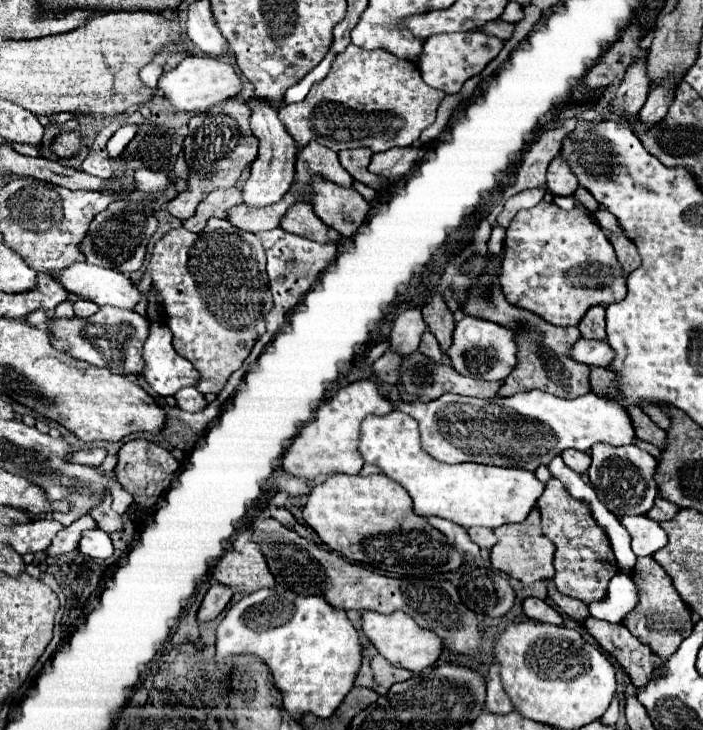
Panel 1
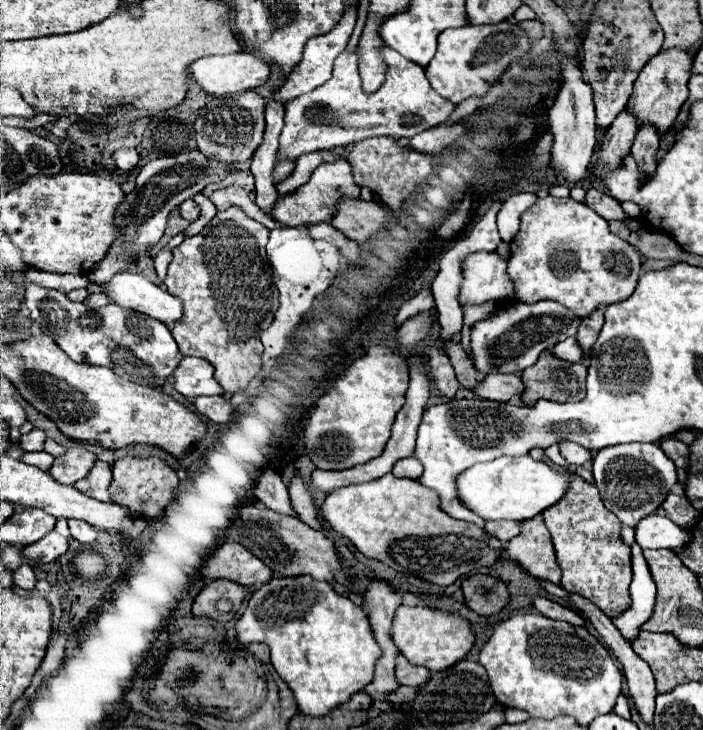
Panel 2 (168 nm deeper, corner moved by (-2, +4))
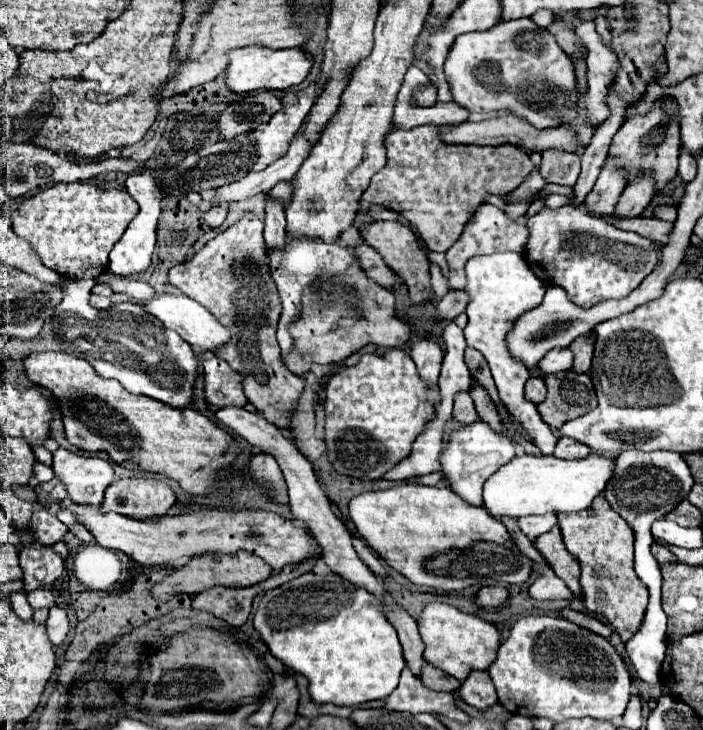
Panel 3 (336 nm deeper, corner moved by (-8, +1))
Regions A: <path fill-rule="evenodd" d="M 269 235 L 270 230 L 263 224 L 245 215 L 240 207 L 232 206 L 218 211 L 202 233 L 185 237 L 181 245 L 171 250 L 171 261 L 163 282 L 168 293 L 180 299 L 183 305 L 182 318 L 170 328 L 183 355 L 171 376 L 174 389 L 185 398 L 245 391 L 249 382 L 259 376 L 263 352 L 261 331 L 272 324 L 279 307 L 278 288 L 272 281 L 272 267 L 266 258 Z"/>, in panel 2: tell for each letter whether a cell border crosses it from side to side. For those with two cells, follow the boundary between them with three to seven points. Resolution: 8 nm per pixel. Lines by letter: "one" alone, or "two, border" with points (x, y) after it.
A: two, border (183, 356), (193, 355), (207, 360), (213, 368), (213, 378), (224, 391)

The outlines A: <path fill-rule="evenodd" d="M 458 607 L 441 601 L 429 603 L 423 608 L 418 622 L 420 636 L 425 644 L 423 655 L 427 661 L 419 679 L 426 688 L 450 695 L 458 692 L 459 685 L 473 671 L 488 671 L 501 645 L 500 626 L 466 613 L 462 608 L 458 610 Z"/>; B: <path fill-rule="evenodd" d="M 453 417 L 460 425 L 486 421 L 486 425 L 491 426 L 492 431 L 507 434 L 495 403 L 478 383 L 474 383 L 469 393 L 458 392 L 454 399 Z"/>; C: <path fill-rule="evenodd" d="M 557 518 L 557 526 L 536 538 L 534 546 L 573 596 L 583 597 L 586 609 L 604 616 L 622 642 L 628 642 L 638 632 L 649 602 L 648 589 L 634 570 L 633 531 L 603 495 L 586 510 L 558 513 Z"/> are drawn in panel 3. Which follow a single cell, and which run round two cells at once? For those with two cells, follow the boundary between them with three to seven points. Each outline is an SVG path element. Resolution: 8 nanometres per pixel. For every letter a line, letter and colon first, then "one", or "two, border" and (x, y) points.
A: two, border (427, 663), (436, 665), (462, 682)
B: two, border (469, 393), (474, 407), (479, 420)
C: two, border (557, 525), (565, 547), (577, 560), (580, 569), (579, 583), (583, 596)

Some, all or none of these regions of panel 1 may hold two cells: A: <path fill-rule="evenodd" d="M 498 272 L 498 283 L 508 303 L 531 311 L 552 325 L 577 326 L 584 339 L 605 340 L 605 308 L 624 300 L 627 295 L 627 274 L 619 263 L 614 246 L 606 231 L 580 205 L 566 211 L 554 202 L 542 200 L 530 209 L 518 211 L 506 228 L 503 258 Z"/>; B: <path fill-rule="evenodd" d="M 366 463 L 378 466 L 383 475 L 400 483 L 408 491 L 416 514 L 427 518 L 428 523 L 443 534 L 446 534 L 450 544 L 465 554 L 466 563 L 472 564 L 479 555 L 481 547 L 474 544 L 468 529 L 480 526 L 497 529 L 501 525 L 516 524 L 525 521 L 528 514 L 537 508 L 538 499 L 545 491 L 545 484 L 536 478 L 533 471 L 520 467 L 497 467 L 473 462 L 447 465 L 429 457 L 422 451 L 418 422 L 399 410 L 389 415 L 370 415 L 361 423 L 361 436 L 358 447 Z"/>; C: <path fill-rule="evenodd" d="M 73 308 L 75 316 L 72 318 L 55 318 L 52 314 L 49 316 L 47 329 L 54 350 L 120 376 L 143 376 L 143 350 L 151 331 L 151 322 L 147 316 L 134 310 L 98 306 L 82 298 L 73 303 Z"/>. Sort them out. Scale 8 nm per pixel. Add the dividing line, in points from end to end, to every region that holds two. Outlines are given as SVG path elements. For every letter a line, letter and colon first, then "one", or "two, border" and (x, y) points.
A: two, border (604, 308), (600, 304), (595, 304), (583, 315), (577, 326)
B: two, border (427, 518), (430, 515), (448, 518), (461, 524), (466, 530)
C: two, border (100, 306), (89, 316), (75, 316)

